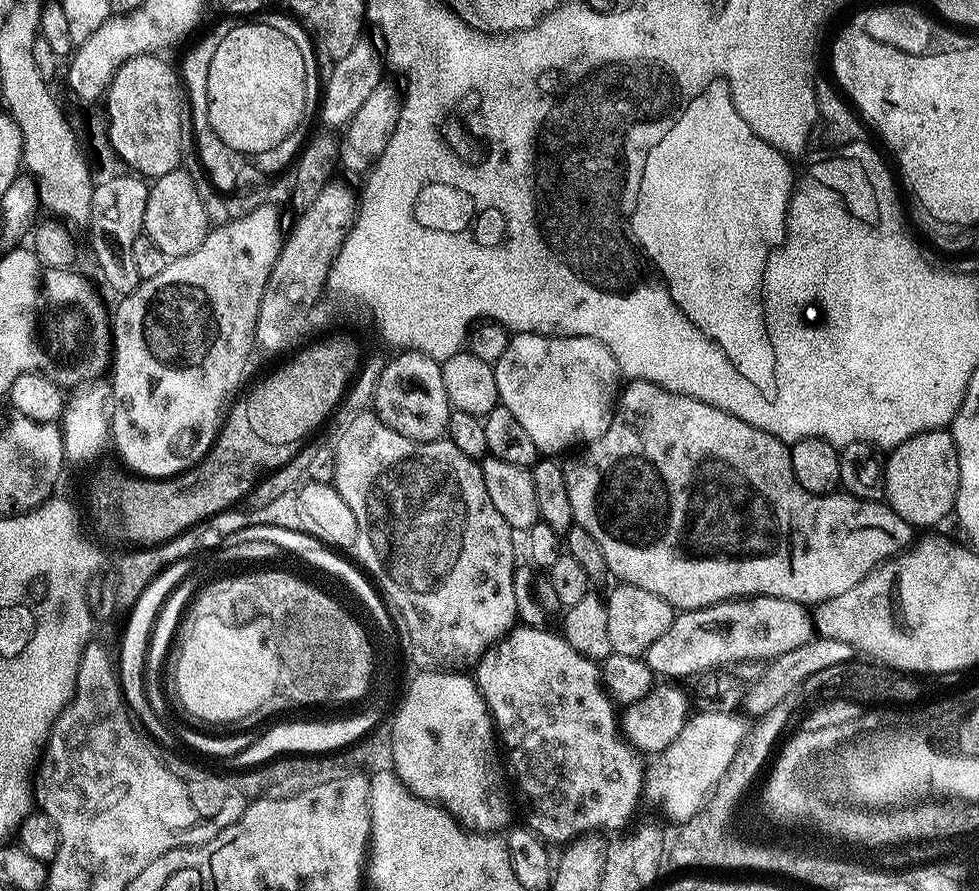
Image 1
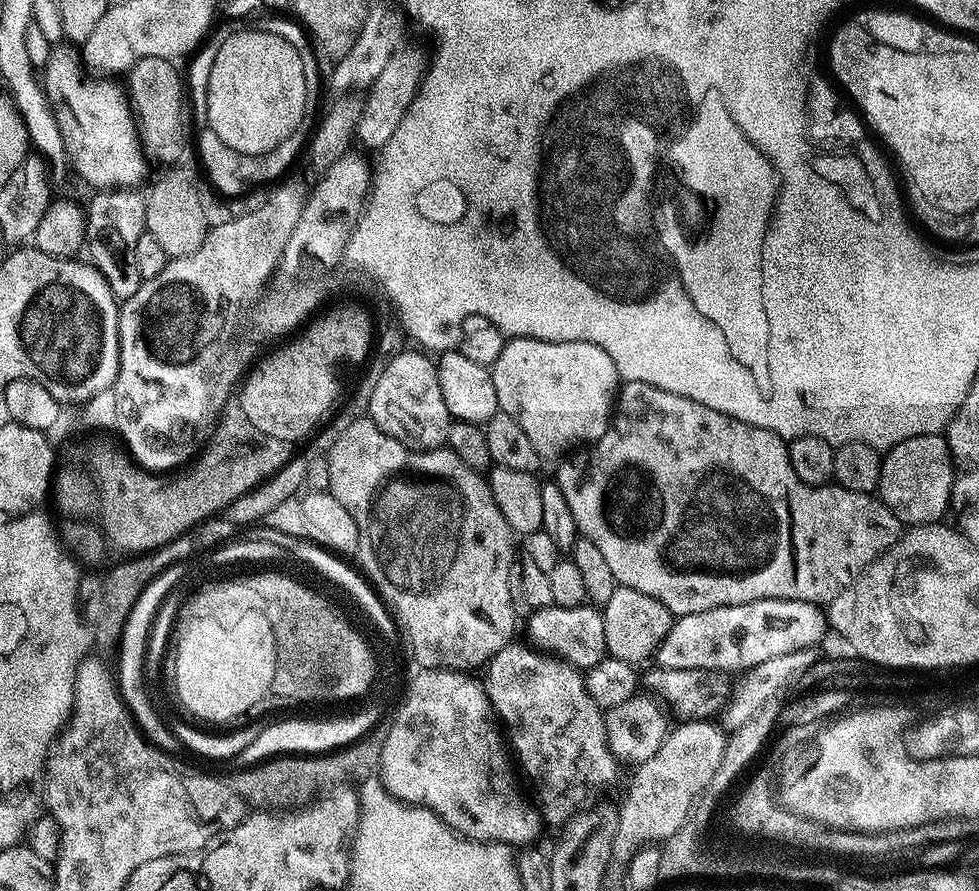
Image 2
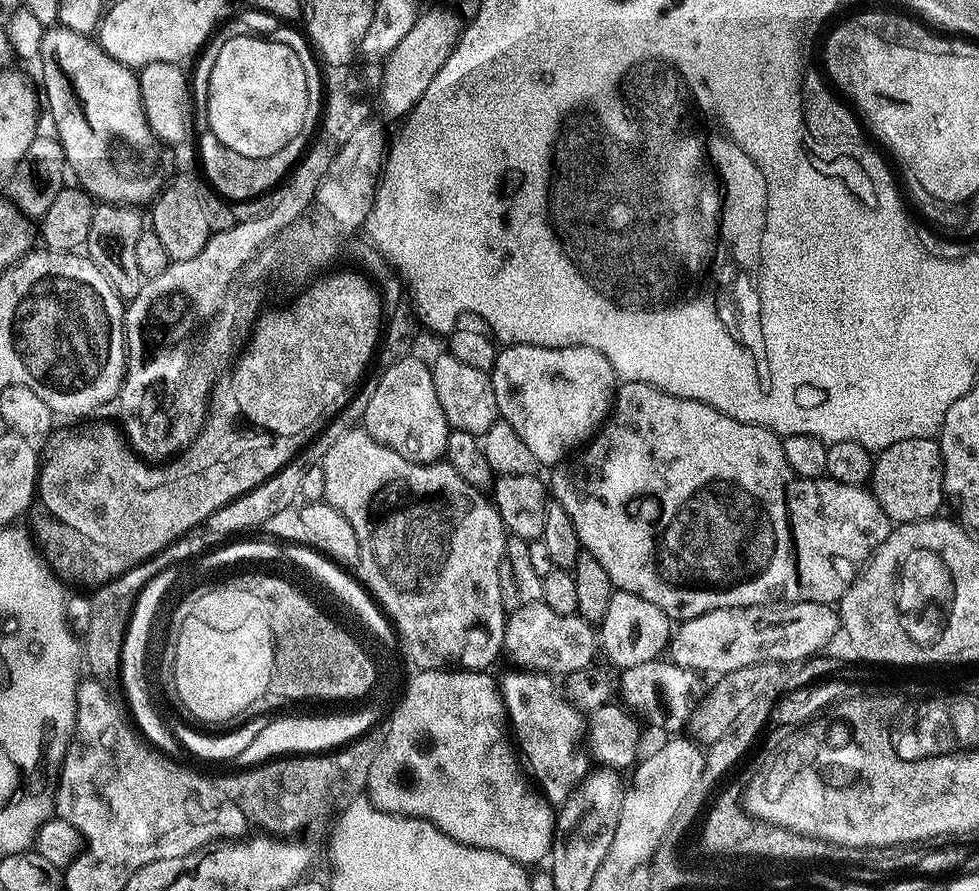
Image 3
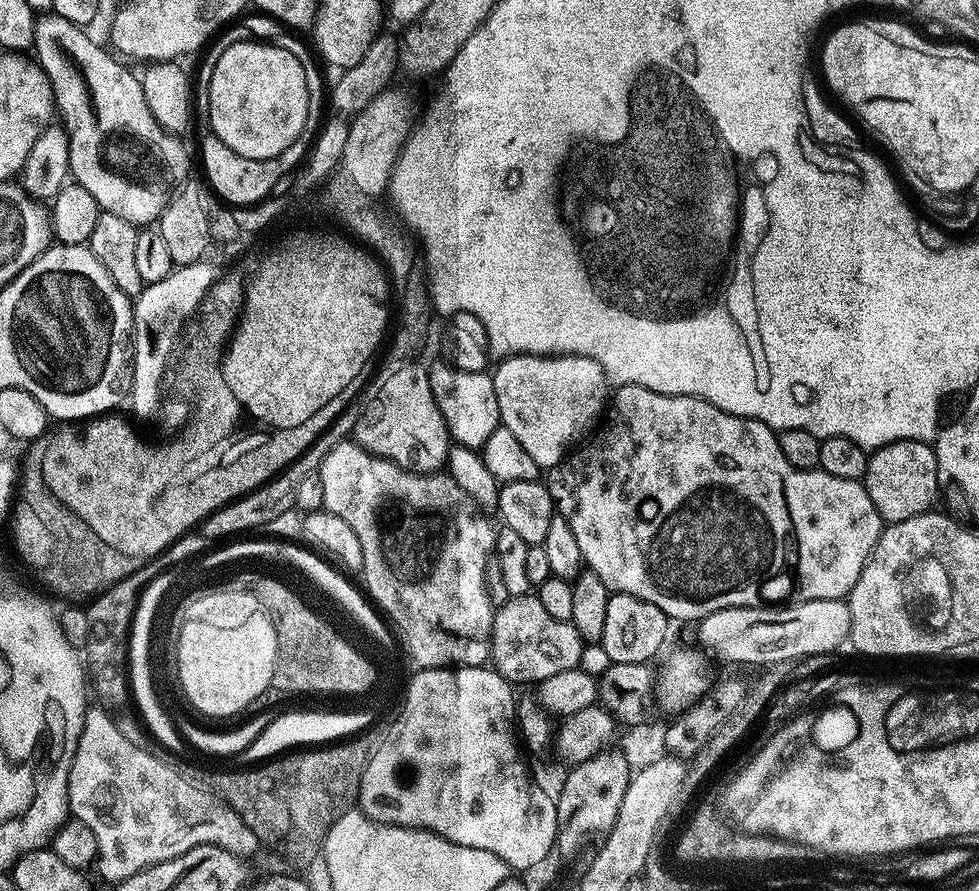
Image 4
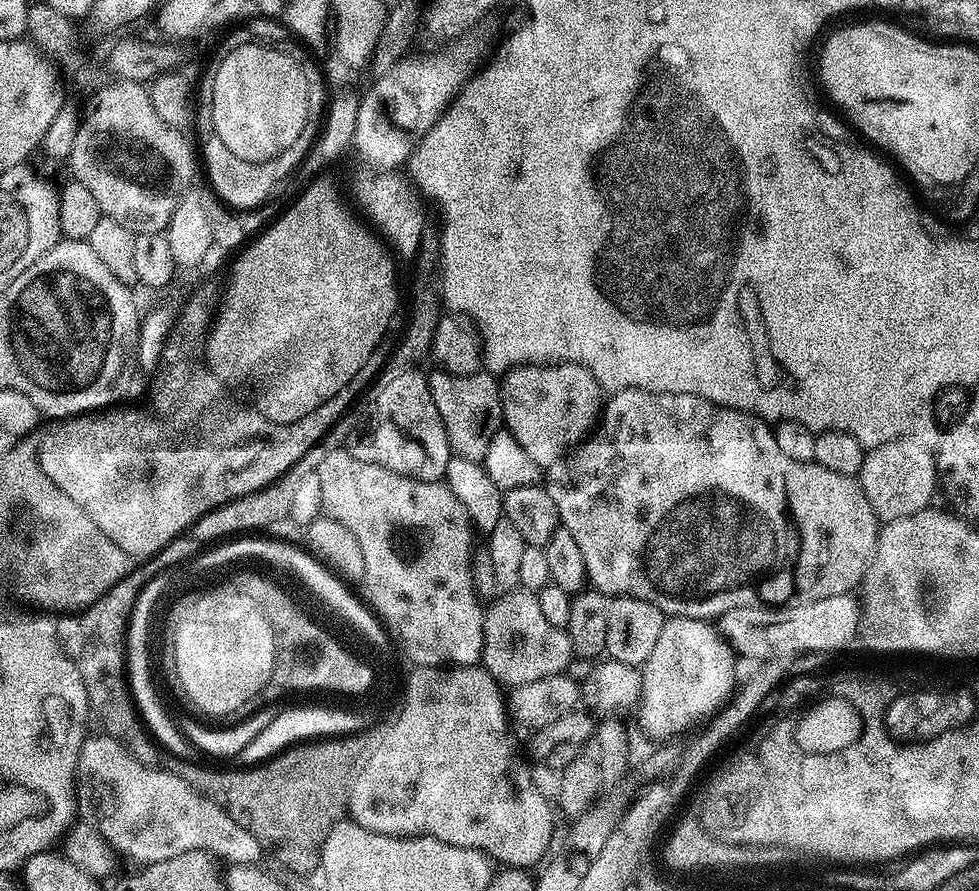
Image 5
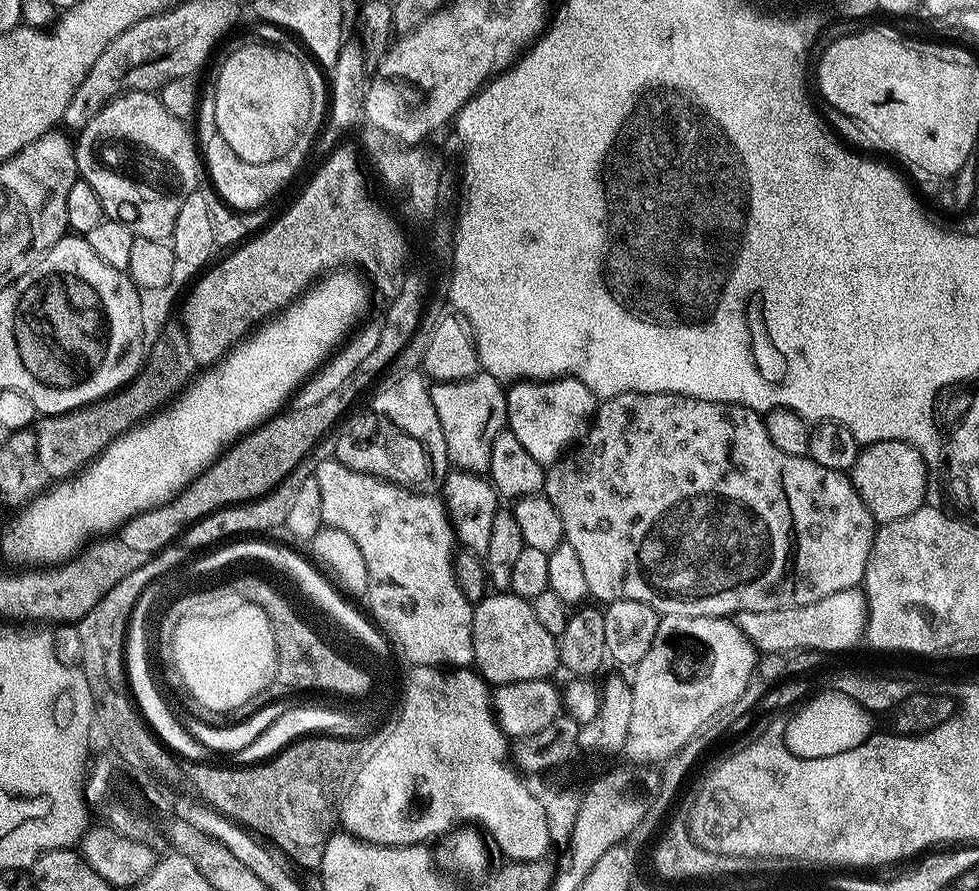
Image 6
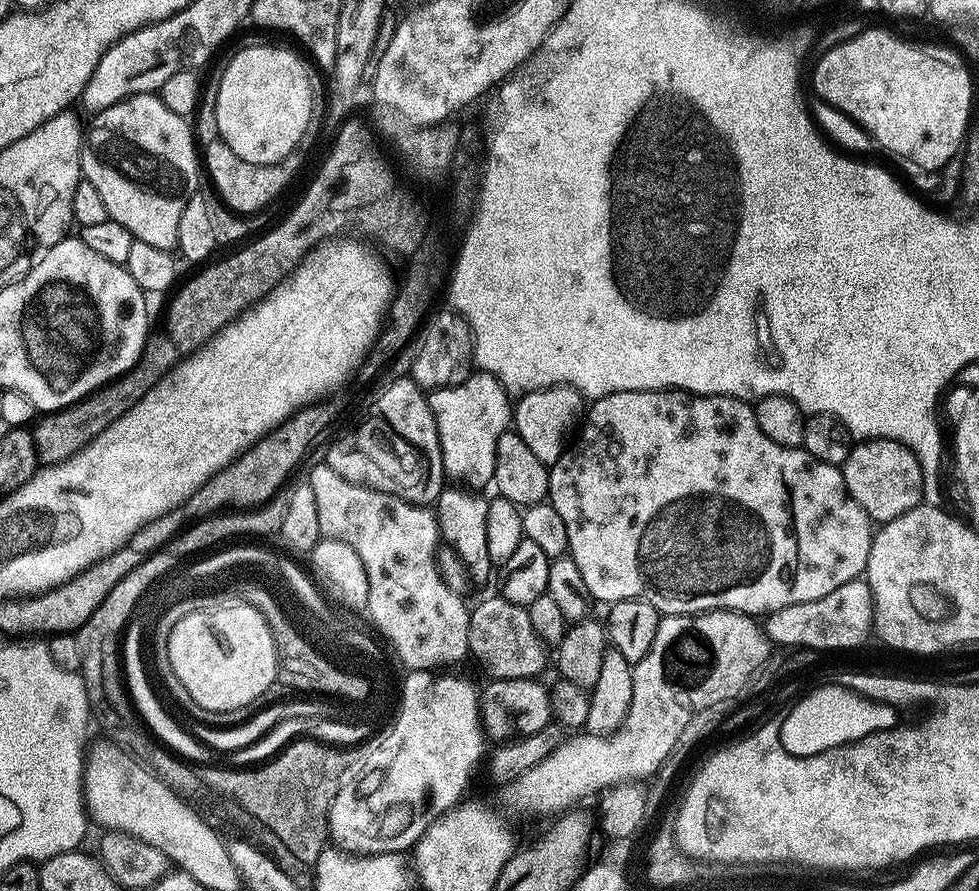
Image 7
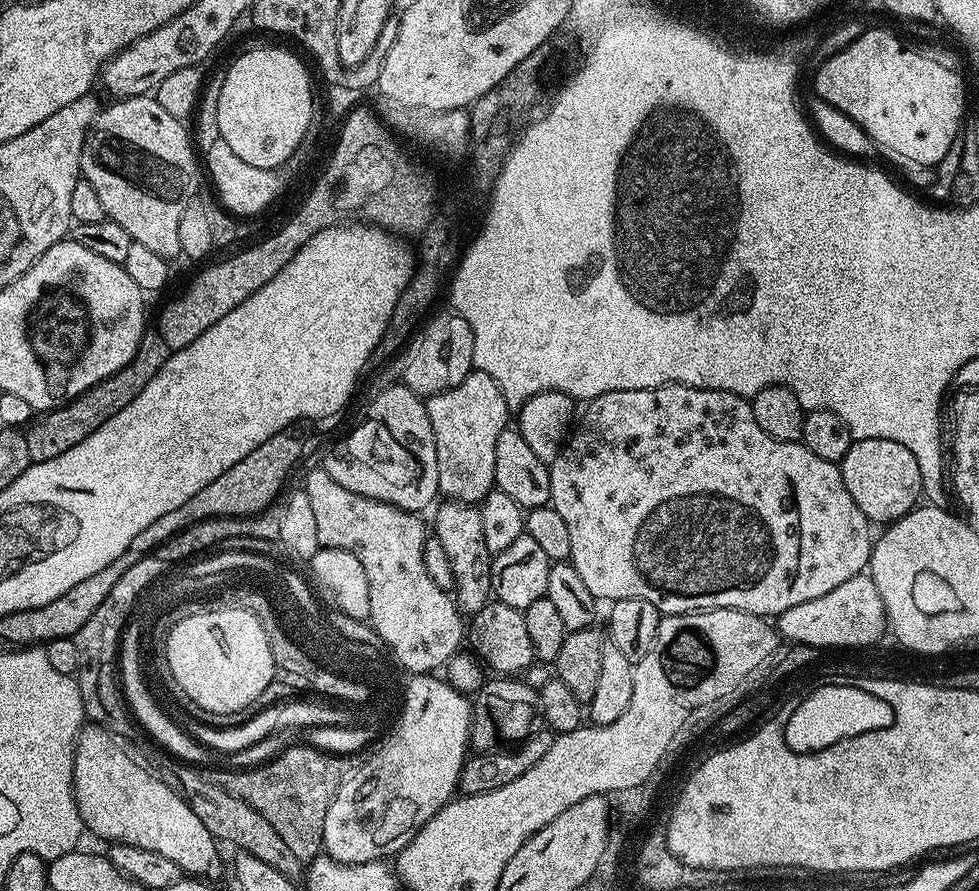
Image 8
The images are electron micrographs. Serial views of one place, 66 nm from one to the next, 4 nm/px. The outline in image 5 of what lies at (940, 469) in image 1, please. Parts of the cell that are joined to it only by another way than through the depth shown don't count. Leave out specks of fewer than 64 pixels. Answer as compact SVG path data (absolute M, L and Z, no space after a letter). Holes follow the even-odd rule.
M905 438L903 440L891 440L880 444L876 448L869 448L864 454L864 468L858 477L860 485L866 494L866 502L874 510L877 521L889 524L898 518L910 518L910 514L918 514L929 507L932 495L936 492L936 458L931 447L924 445L920 438Z

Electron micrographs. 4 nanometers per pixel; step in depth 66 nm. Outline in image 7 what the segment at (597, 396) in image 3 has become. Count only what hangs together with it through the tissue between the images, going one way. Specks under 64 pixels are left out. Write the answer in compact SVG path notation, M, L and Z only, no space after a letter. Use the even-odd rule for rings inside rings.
M556 384L553 388L525 392L517 400L520 401L515 401L514 404L514 430L520 435L522 442L526 442L526 446L534 450L536 457L550 466L563 454L570 437L577 431L586 412L585 397L581 396L577 388Z

